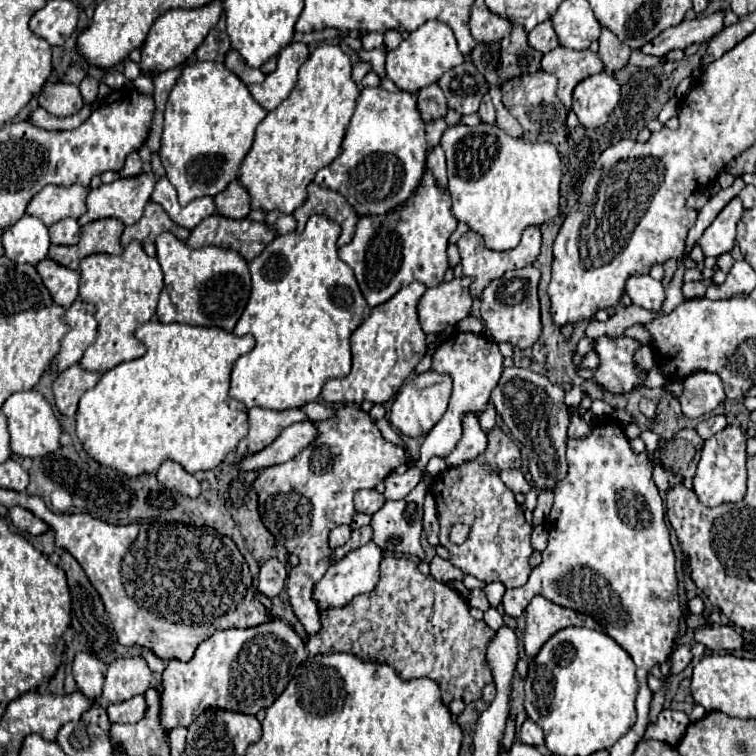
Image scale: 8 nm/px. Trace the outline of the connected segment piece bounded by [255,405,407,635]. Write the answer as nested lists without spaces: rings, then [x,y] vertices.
[[[339,407],[331,419],[317,421],[315,425],[317,437],[313,443],[291,461],[267,467],[255,479],[263,525],[289,553],[299,557],[299,565],[289,573],[287,591],[289,603],[309,635],[321,629],[319,609],[311,599],[311,591],[331,565],[331,549],[327,545],[329,531],[339,525],[351,525],[357,513],[353,495],[359,489],[375,489],[395,467],[407,463],[405,449],[385,441],[373,417],[361,409]]]

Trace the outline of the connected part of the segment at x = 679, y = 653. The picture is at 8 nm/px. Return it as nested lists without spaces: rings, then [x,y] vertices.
[[[683,645],[683,647],[675,649],[675,651],[671,653],[671,657],[669,657],[669,663],[671,663],[671,675],[681,673],[681,671],[689,665],[691,657],[693,657],[693,655],[691,655],[691,647],[689,647],[689,645]]]

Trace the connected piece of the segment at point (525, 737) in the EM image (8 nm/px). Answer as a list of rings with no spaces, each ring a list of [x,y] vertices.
[[[527,719],[523,725],[521,725],[521,731],[519,731],[519,739],[527,745],[533,745],[533,747],[541,747],[545,745],[545,737],[543,737],[543,729],[533,723],[531,719]]]

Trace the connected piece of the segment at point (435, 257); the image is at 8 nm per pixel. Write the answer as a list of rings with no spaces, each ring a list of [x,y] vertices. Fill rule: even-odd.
[[[427,169],[413,197],[405,203],[397,205],[387,215],[363,215],[353,241],[339,249],[339,257],[355,271],[367,303],[377,307],[411,281],[421,281],[427,287],[435,287],[443,281],[449,269],[447,239],[455,227],[457,217],[451,213],[451,195],[437,185],[433,171]]]

